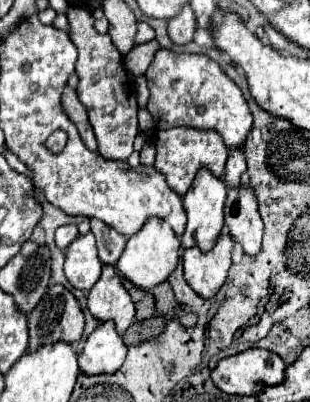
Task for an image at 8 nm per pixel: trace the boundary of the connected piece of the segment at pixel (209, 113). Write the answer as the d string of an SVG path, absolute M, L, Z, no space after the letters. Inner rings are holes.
M158 49L152 65L146 71L150 99L148 113L154 119L156 129L170 127L194 127L194 129L214 129L222 135L224 143L230 147L242 147L246 135L252 127L252 115L248 103L238 89L238 85L206 55L174 53L170 49Z

